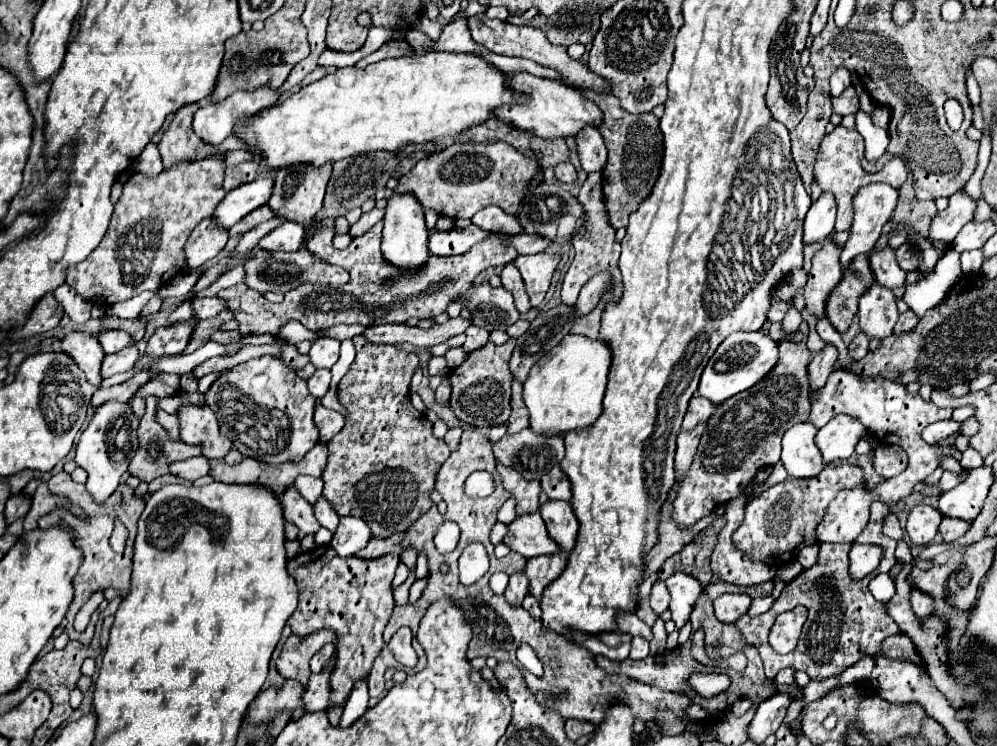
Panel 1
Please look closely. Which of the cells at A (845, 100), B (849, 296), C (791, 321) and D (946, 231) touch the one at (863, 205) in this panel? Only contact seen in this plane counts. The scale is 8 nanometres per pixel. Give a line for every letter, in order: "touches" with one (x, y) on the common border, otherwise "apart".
A: apart
B: touches (853, 259)
C: apart
D: apart

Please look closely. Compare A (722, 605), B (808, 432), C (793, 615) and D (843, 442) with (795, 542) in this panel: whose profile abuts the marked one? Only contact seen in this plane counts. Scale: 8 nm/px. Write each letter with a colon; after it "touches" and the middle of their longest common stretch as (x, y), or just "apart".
A: apart
B: touches (808, 478)
C: apart
D: touches (836, 462)

